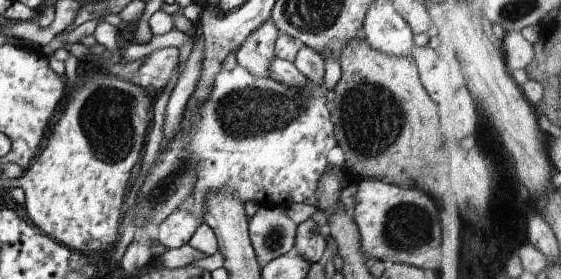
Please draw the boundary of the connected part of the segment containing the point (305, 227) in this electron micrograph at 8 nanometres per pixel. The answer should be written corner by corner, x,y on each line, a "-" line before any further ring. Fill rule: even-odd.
308,218
297,227
292,253
316,263
332,244
331,227
328,224
317,226
314,220

